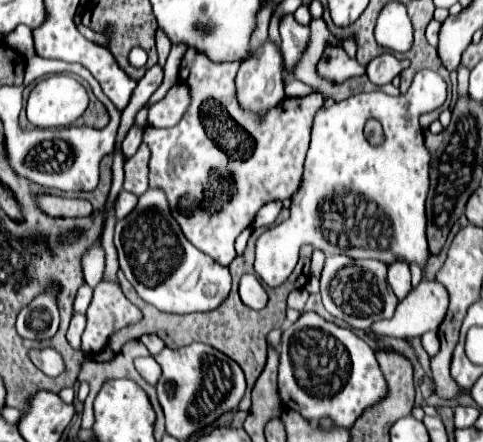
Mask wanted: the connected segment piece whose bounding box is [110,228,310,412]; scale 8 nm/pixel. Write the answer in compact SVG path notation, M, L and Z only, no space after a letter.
M256 228L254 234L250 236L248 240L248 248L242 256L236 256L230 264L230 274L232 274L232 280L234 280L234 288L232 288L232 294L228 296L228 300L224 300L224 304L220 304L220 308L216 308L214 312L198 312L198 314L168 314L168 312L162 312L154 306L150 306L148 302L144 302L132 288L132 284L126 280L126 276L122 272L118 272L118 282L120 282L120 288L124 292L124 296L136 304L142 312L142 320L140 322L134 322L134 324L128 324L126 328L118 330L116 334L110 336L110 348L114 352L120 352L120 348L128 342L128 340L136 340L144 334L156 334L160 336L166 346L170 348L182 348L182 346L188 346L192 342L204 342L208 346L214 346L216 350L224 352L226 356L230 356L246 374L246 384L248 384L248 390L246 390L246 396L244 400L240 402L240 410L248 412L250 406L252 406L252 386L256 382L256 378L260 376L260 372L264 370L264 364L266 364L266 336L272 328L280 328L282 322L286 320L286 298L290 294L290 290L294 288L302 288L308 278L310 278L310 254L302 254L302 262L298 262L298 270L292 272L292 276L288 278L286 284L278 286L278 288L268 288L268 306L264 310L250 310L246 304L242 304L236 288L238 288L238 280L248 274L248 272L254 272L254 244L256 244L256 238L262 234L262 228Z

